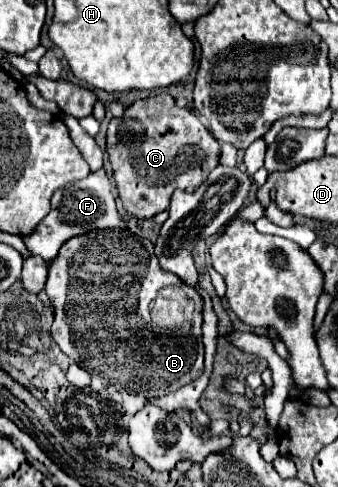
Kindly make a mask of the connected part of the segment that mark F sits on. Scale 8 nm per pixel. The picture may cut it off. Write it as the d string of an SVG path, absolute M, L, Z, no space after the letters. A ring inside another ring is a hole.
M103 168L97 172L91 172L85 180L73 182L65 186L63 190L57 190L51 198L51 212L39 222L33 234L23 236L23 244L31 254L41 256L43 260L51 262L57 256L65 240L77 234L85 234L89 230L97 230L97 228L125 228L125 222L121 220L115 208L115 196L111 192L111 182Z

